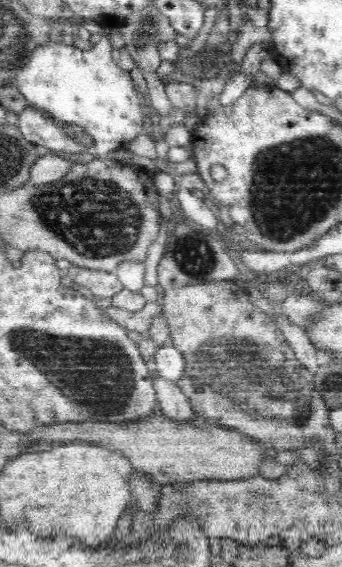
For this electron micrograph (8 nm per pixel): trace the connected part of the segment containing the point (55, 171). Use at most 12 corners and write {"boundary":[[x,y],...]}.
{"boundary":[[54,154],[35,161],[28,183],[43,187],[69,174],[73,163]]}

